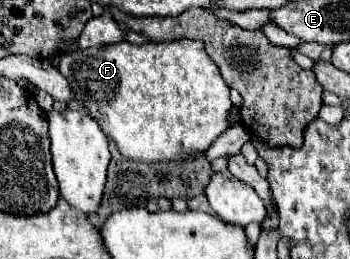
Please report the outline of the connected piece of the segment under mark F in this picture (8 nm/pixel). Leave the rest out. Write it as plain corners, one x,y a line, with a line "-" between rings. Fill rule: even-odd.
178,39
170,43
116,43
106,47
76,49
60,57
58,69
70,81
76,99
90,109
90,117
98,121
102,131
116,141
120,153
128,159
154,163
154,161
182,161
196,157
210,147
210,143
228,129
230,89
218,67
204,51
202,41

